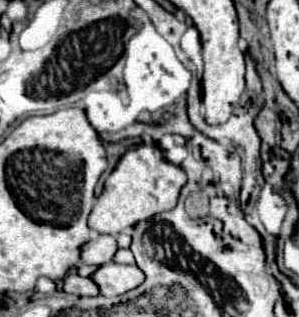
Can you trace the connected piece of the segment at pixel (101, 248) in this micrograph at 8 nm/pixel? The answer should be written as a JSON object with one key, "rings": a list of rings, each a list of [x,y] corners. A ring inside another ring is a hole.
{"rings":[[[98,235],[82,249],[82,261],[88,265],[106,265],[114,259],[118,243],[114,235]]]}

